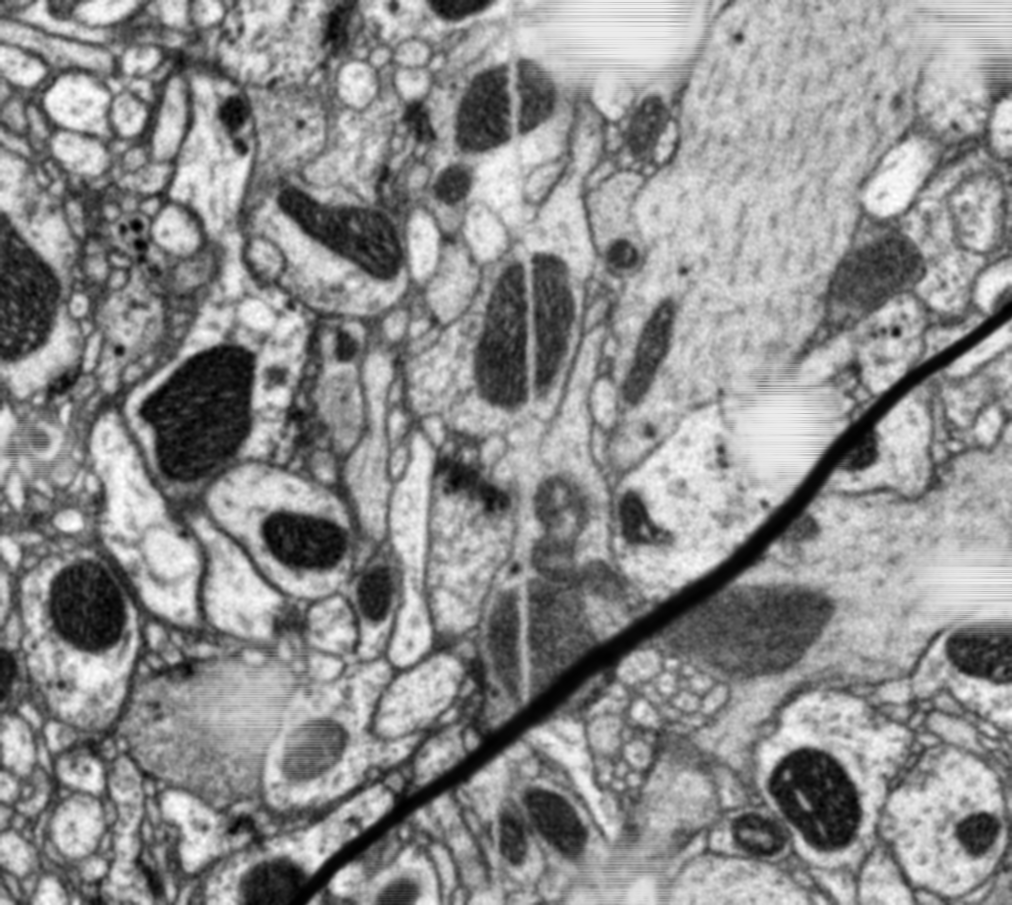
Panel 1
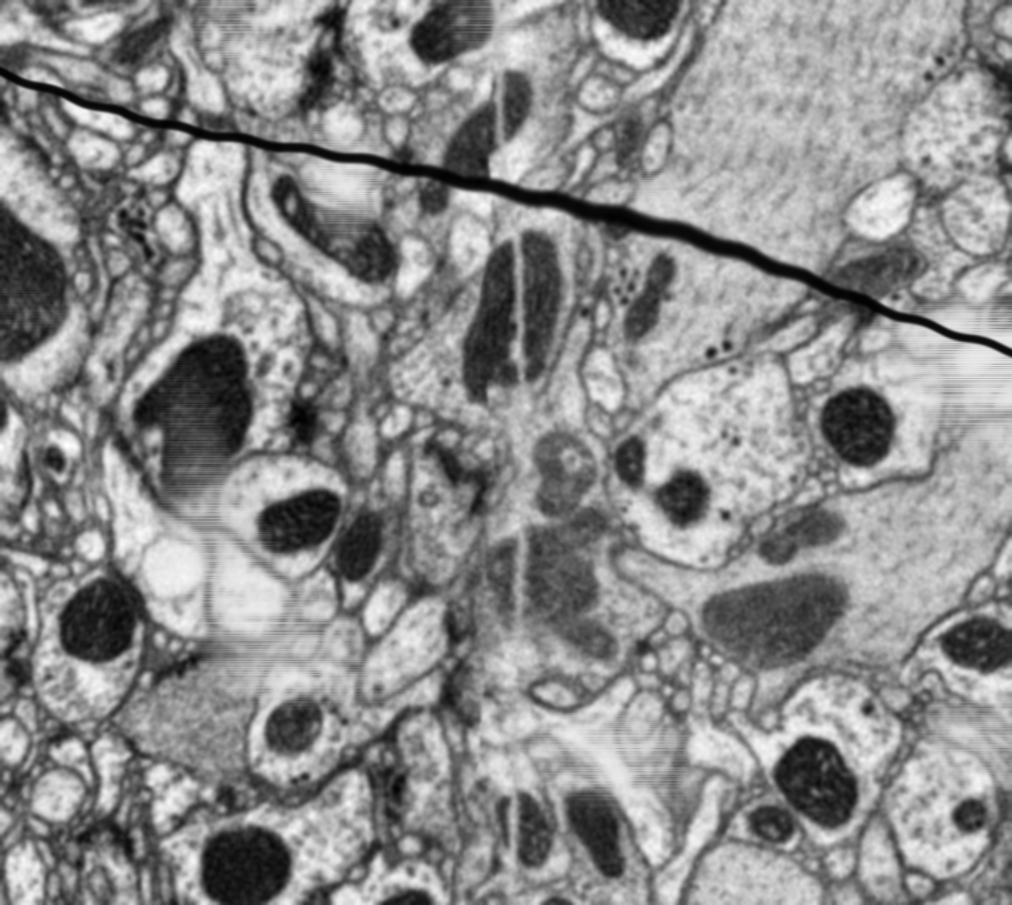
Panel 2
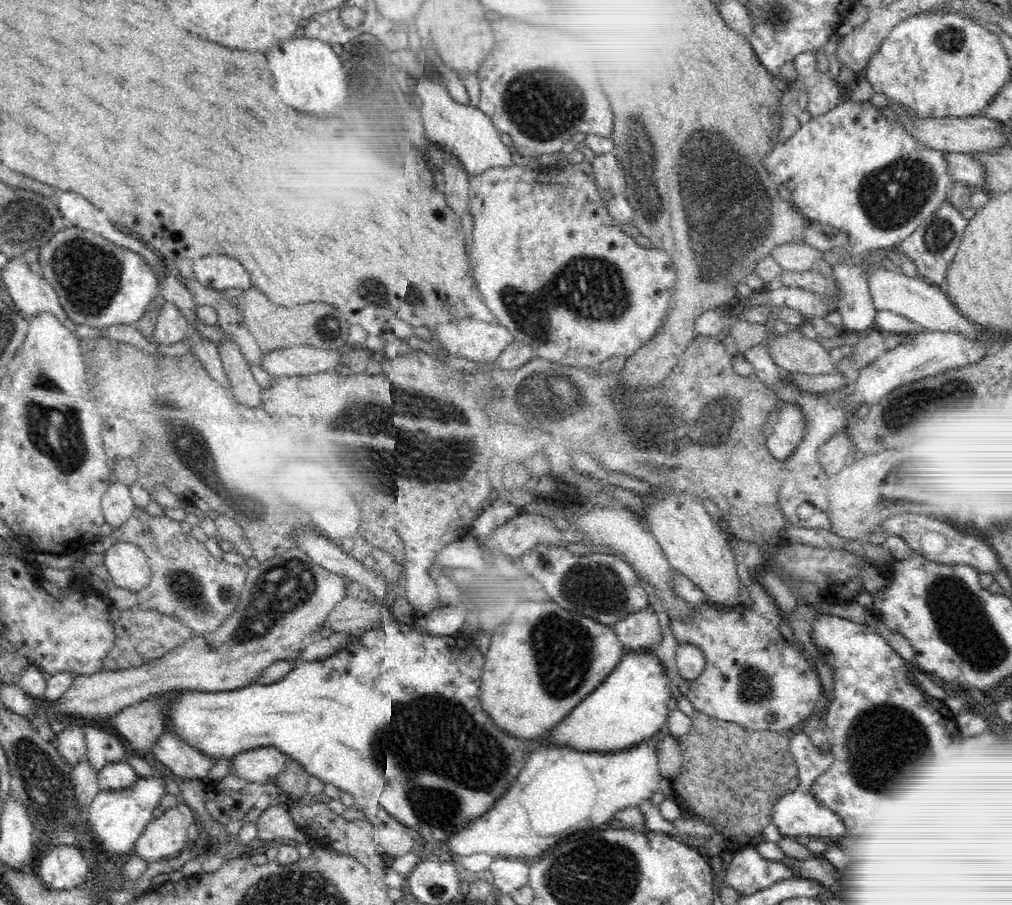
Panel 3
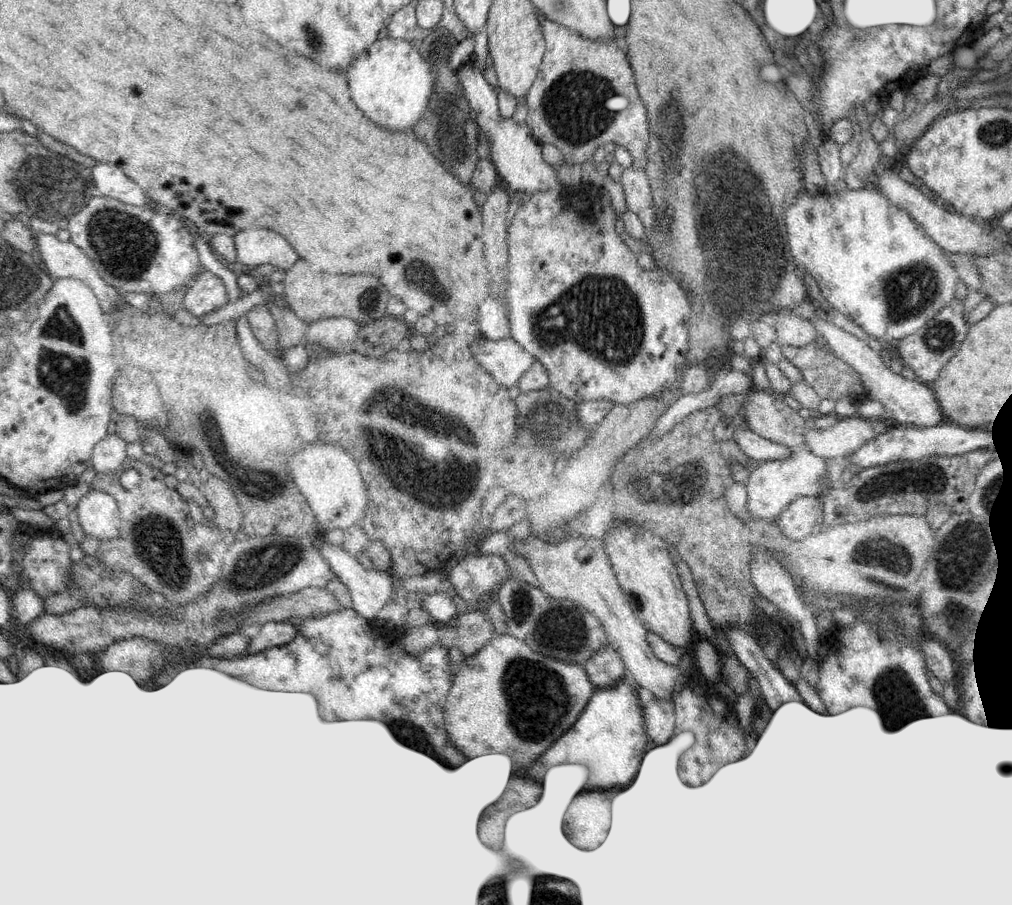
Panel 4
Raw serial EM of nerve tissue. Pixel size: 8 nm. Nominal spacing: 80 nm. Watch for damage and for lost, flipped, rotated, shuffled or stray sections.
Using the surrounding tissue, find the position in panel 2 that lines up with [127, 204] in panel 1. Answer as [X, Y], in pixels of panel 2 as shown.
[133, 193]

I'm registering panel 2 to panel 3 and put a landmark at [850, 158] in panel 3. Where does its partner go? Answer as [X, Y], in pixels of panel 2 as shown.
[841, 729]

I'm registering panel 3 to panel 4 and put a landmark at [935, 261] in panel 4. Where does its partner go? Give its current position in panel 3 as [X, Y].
[913, 162]

